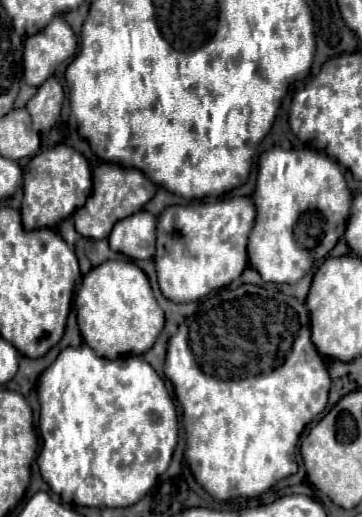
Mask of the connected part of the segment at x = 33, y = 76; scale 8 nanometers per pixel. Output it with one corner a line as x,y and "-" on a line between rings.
55,16
49,26
35,36
29,36
23,50
25,82
29,86
41,86
55,68
69,60
77,50
77,38
69,24

